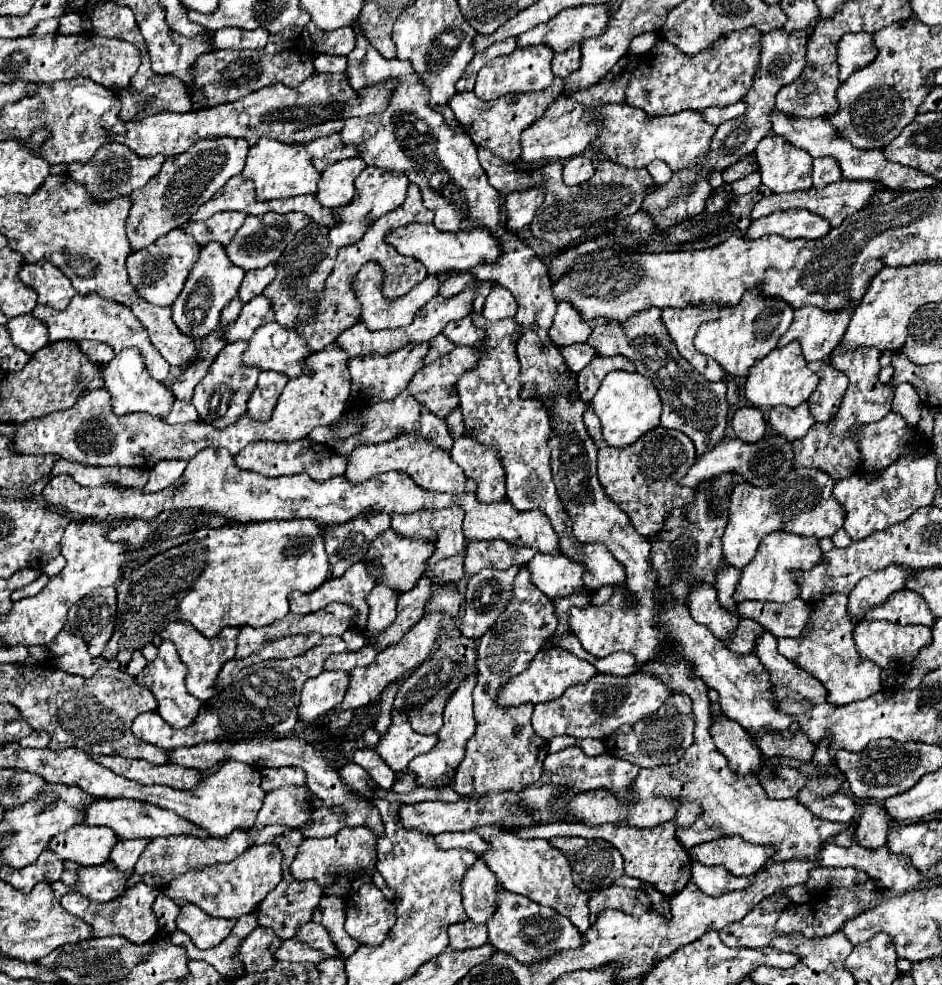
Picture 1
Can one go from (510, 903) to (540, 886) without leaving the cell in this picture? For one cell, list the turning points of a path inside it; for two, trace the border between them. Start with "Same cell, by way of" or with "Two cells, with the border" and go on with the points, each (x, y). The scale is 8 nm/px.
Two cells, with the border (502, 888), (511, 893), (528, 897), (540, 906), (554, 909), (563, 917), (567, 917), (582, 934)

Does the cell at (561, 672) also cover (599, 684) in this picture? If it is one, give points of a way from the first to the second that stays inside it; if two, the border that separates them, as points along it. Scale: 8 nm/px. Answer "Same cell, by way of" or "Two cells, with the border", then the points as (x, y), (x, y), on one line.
Two cells, with the border (534, 706), (539, 703), (548, 703), (559, 699), (571, 685), (586, 683), (598, 672)

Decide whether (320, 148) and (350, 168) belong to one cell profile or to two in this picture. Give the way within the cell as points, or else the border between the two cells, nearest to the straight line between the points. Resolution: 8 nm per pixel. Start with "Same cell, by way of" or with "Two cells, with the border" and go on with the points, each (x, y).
Two cells, with the border (322, 174), (325, 172), (325, 169), (329, 168), (329, 165), (334, 165), (335, 163), (337, 163), (337, 161), (357, 157), (361, 158)

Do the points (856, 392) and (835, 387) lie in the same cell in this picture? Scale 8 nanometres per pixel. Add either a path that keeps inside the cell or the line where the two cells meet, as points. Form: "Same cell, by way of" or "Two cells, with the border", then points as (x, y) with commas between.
Two cells, with the border (816, 422), (827, 422), (836, 417), (836, 412), (838, 412), (839, 405), (849, 386), (847, 375), (835, 369), (831, 365), (830, 360), (828, 360)

